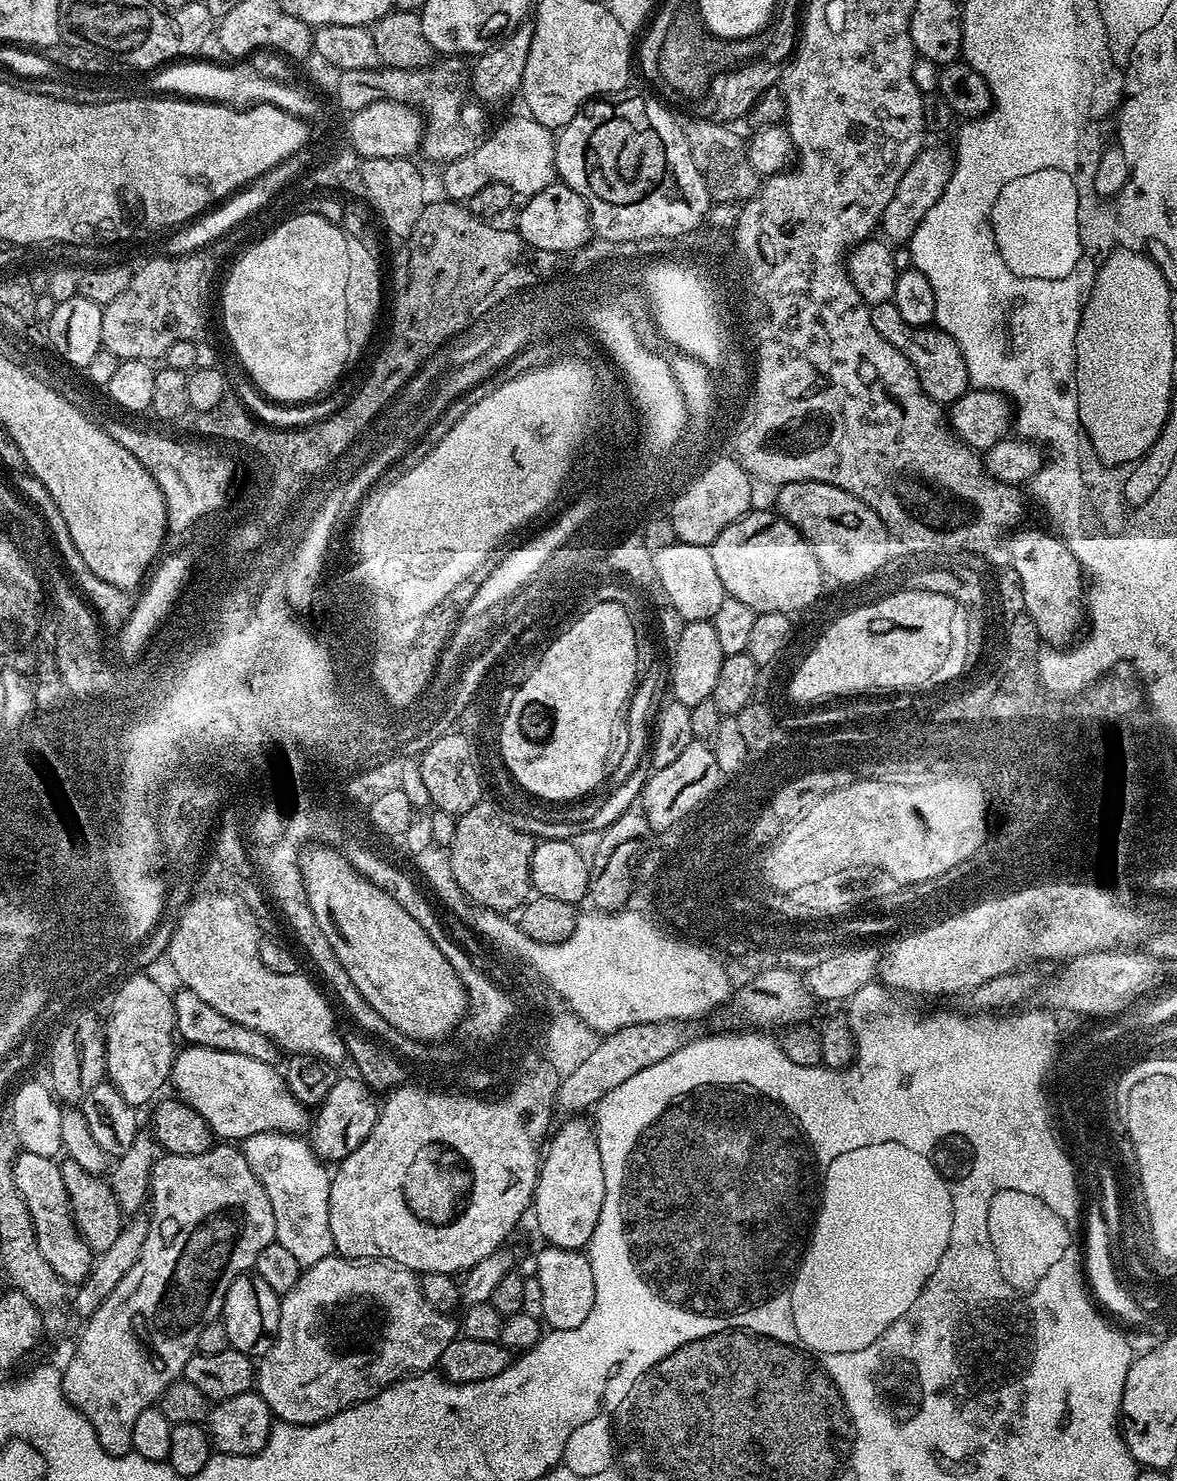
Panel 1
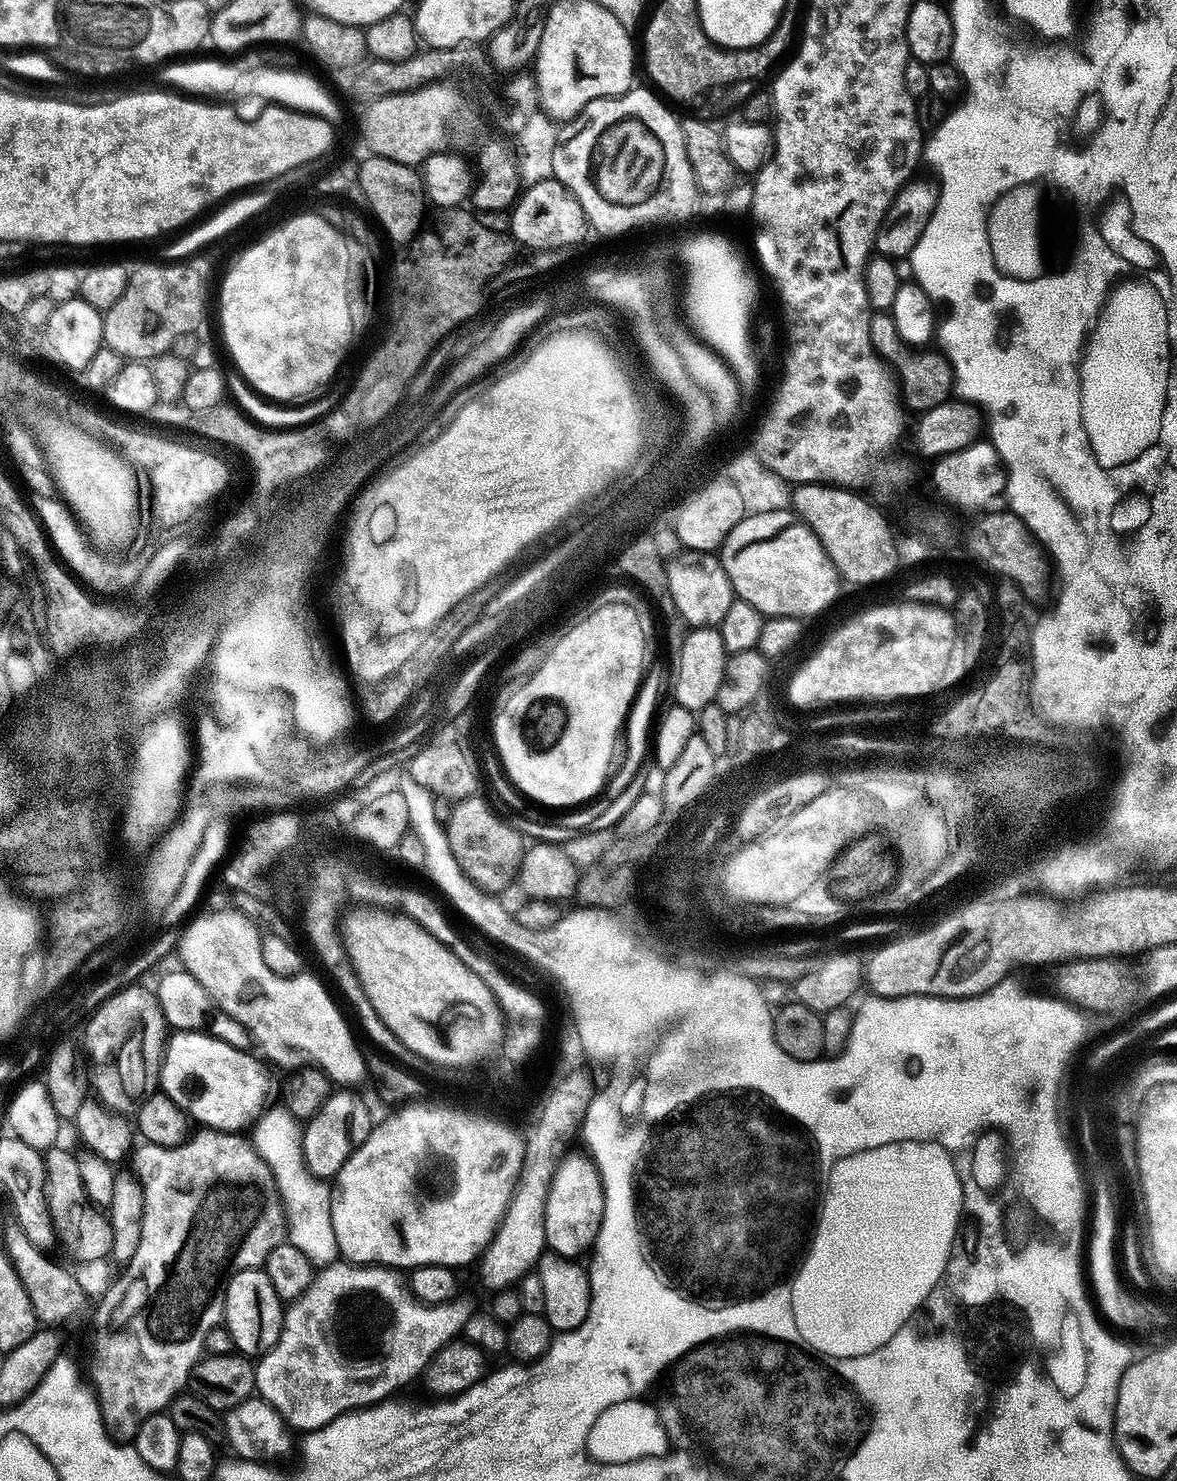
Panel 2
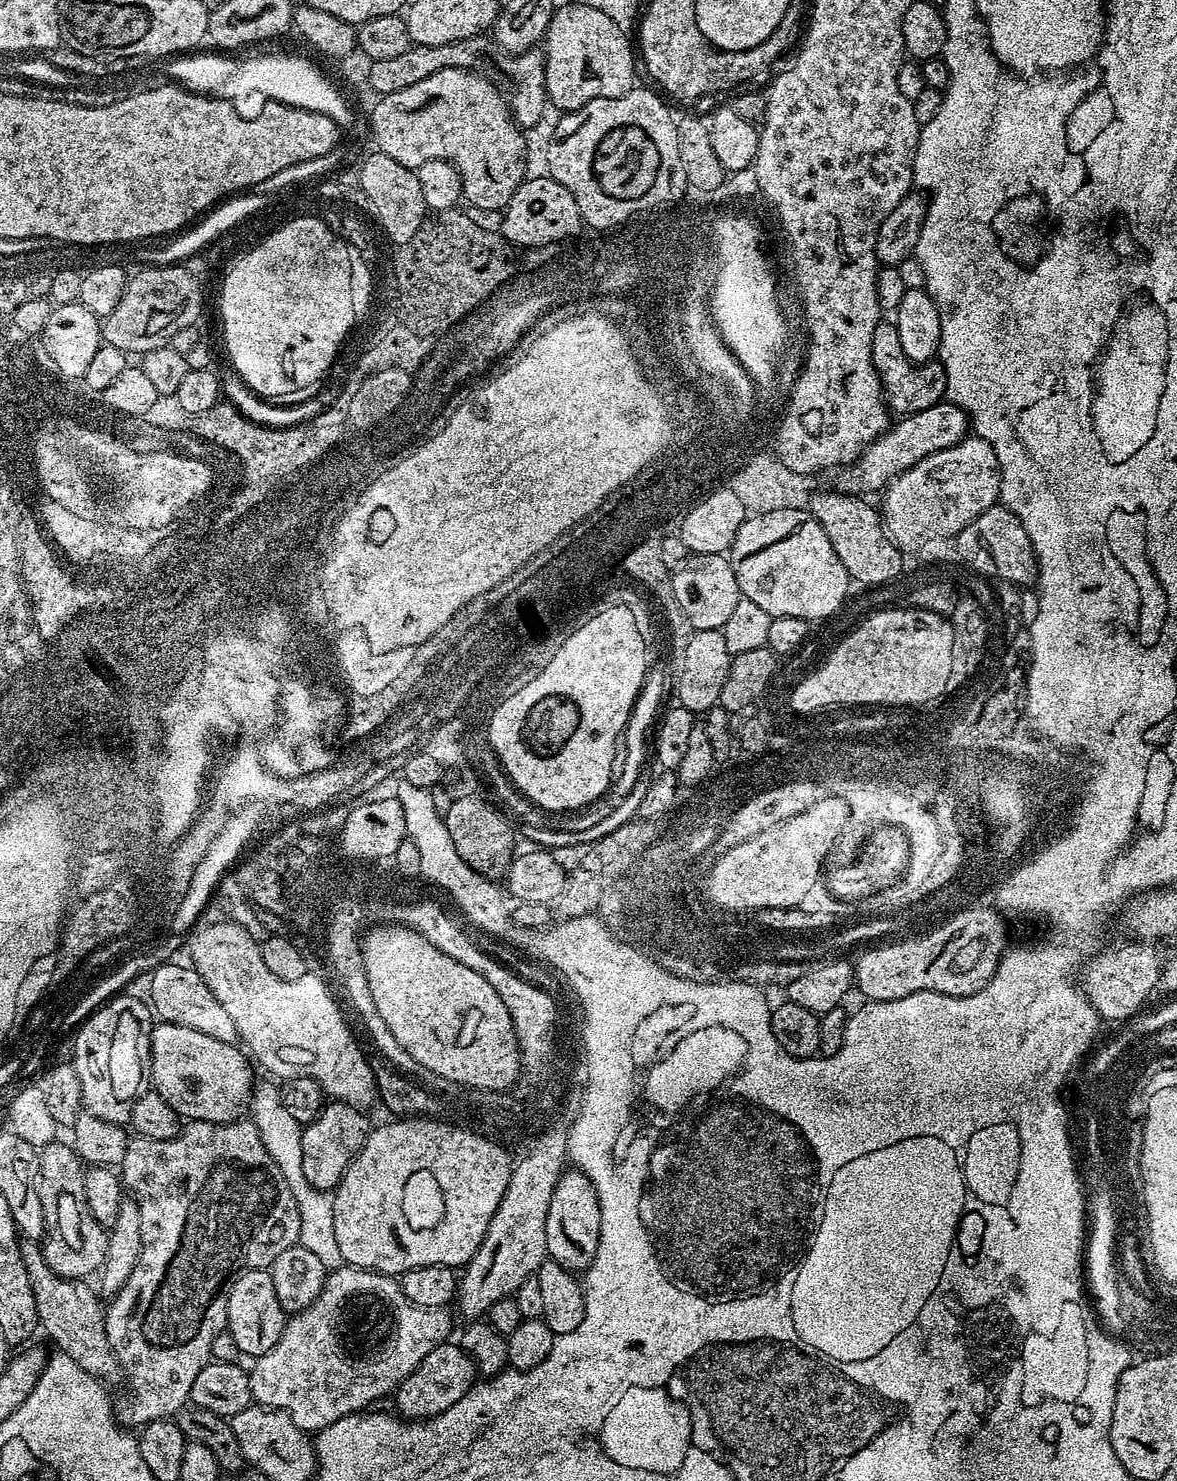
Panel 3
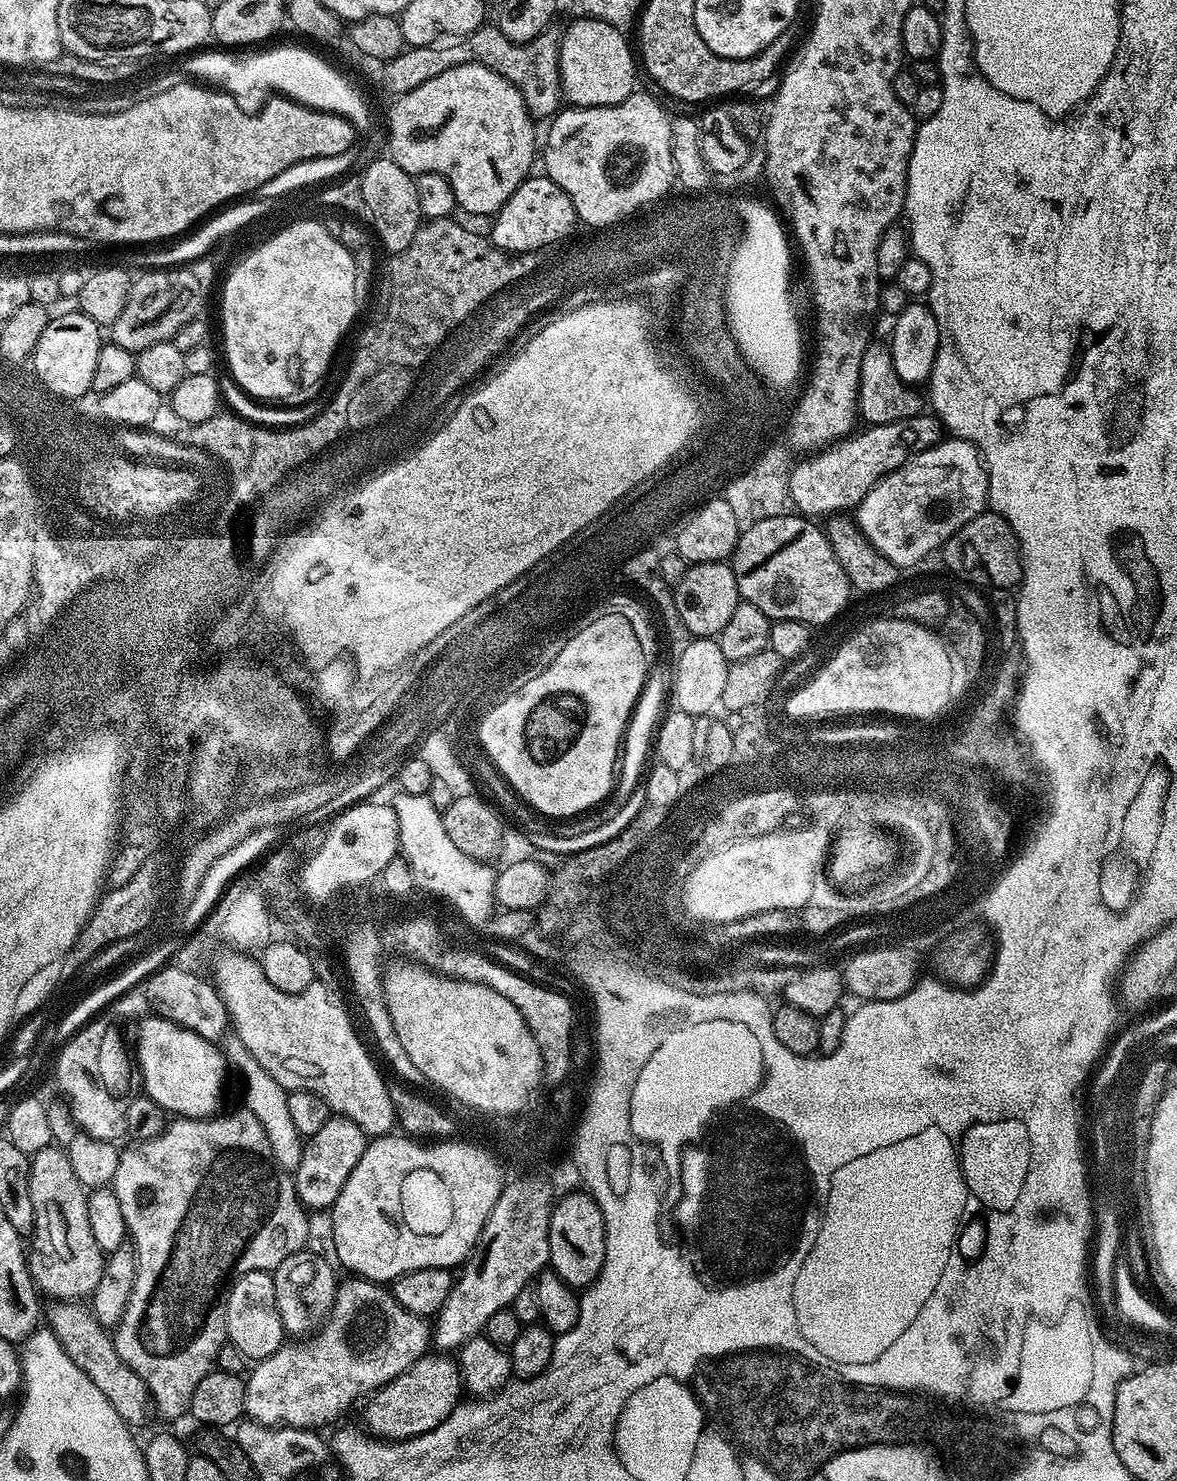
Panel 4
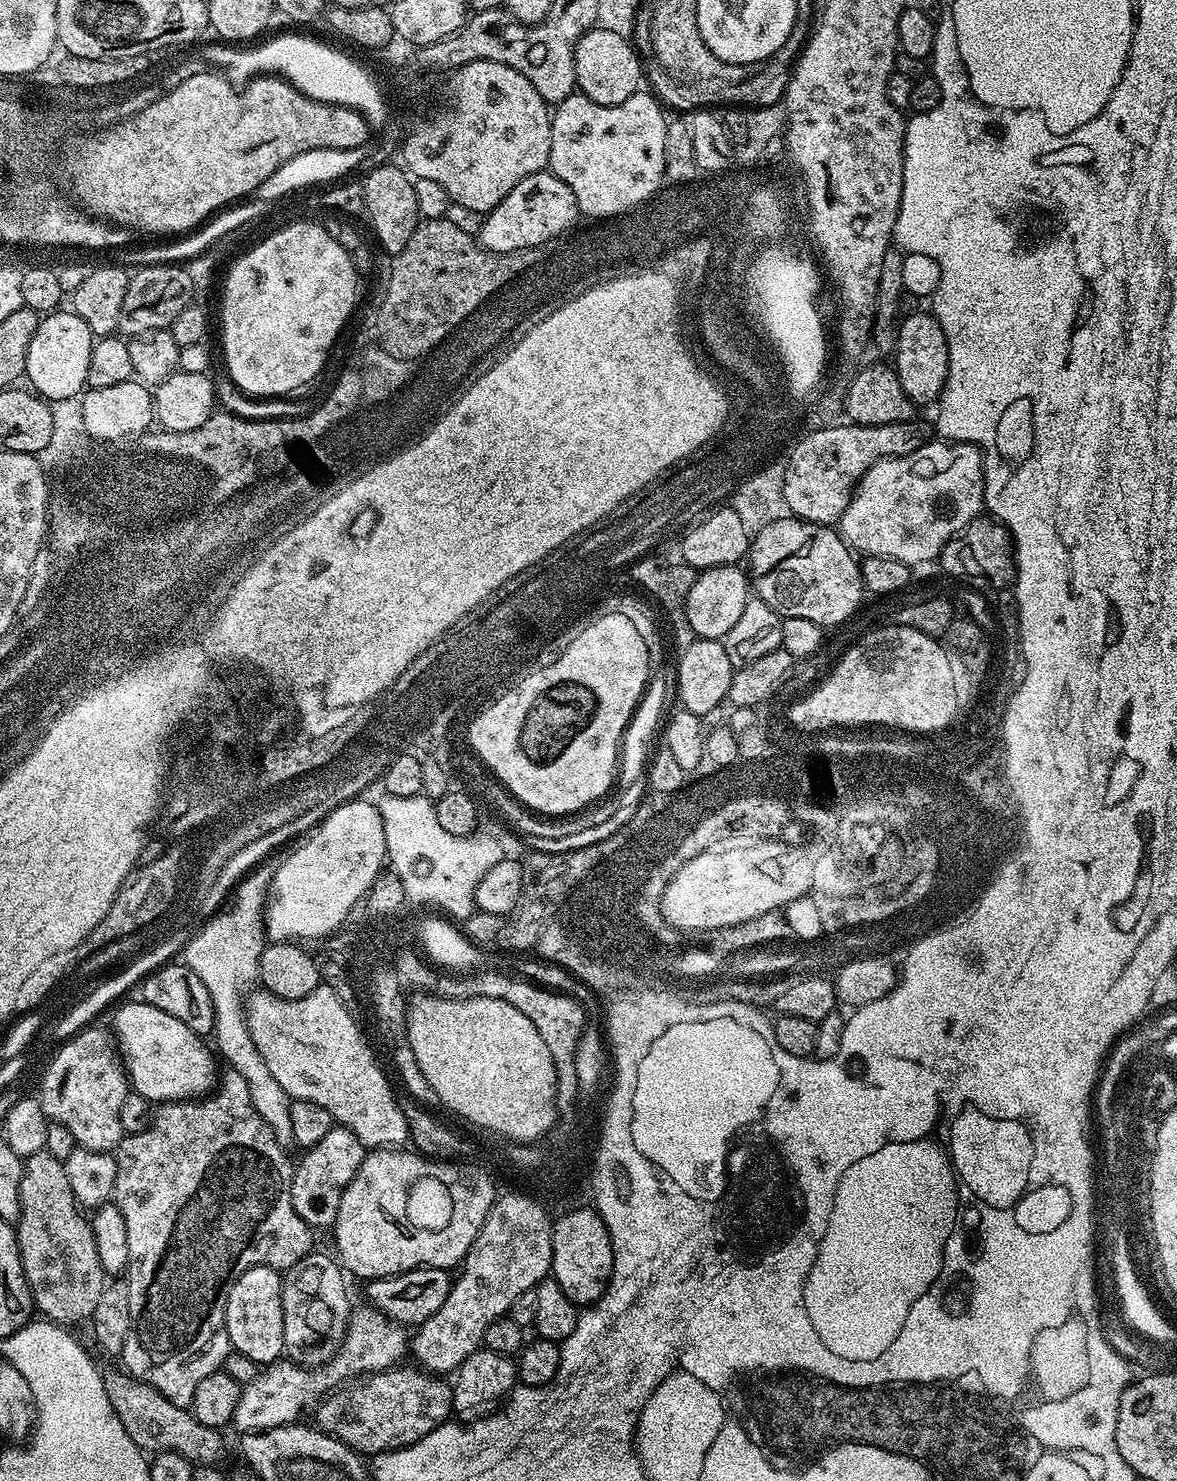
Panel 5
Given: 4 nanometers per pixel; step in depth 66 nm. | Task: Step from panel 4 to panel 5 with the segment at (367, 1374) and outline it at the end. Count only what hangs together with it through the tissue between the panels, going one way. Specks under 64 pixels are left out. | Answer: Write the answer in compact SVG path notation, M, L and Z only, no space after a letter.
M371 1306L364 1308L353 1307L348 1318L348 1333L344 1335L344 1341L340 1343L340 1351L334 1359L329 1360L322 1368L302 1368L291 1362L277 1362L269 1364L254 1378L254 1382L243 1385L238 1398L238 1410L234 1410L231 1427L237 1428L240 1434L249 1432L265 1432L267 1428L277 1428L283 1424L294 1424L301 1419L300 1411L303 1408L311 1409L320 1403L325 1396L333 1390L339 1389L349 1378L360 1378L365 1374L374 1372L387 1372L389 1368L397 1367L400 1360L410 1352L410 1336L405 1325L397 1324L395 1320L388 1319L378 1309Z

